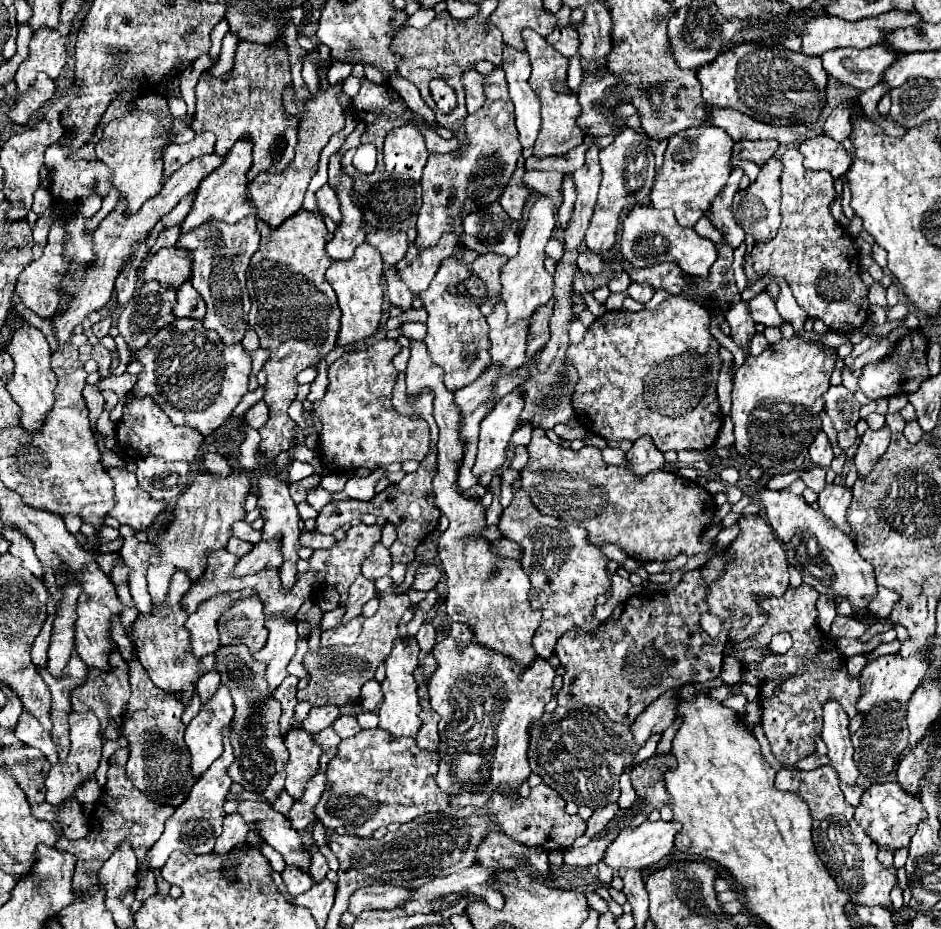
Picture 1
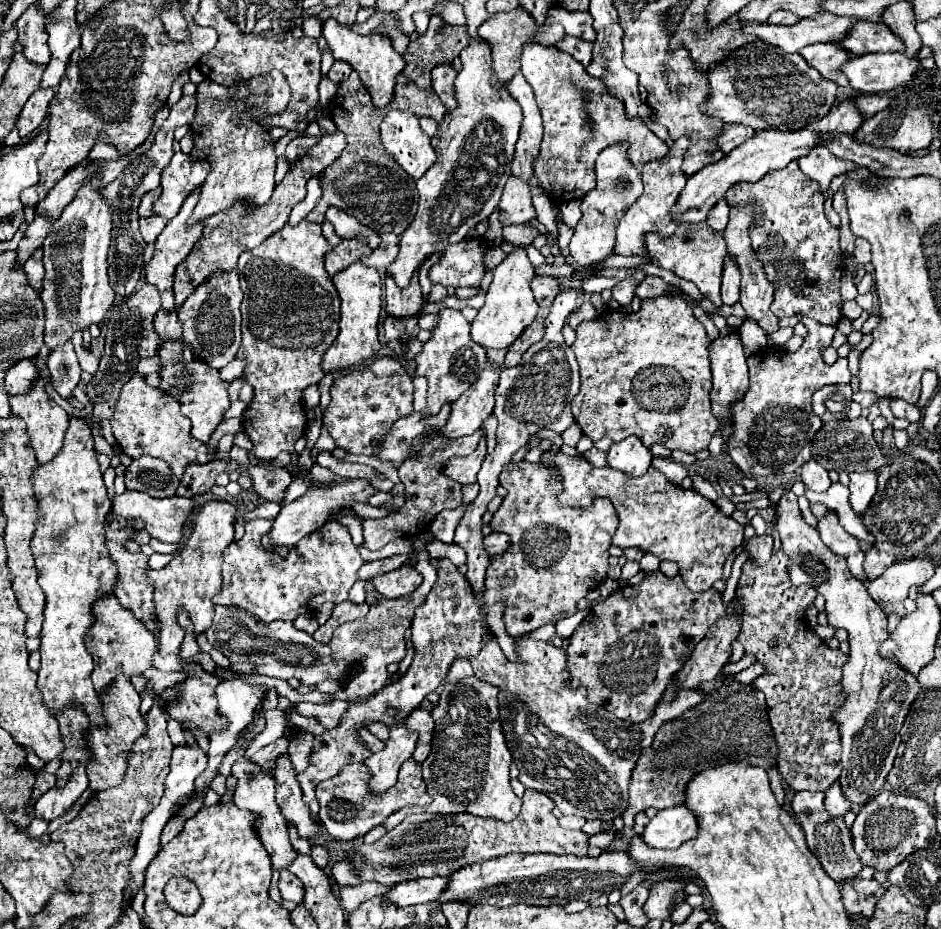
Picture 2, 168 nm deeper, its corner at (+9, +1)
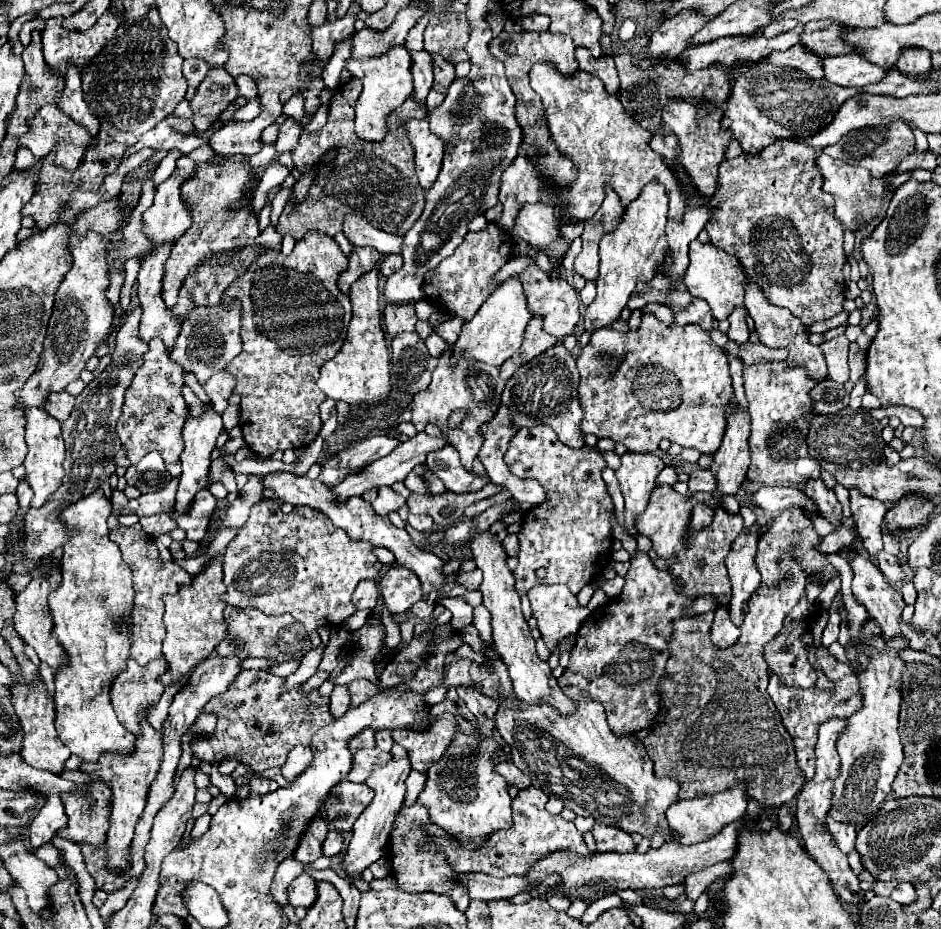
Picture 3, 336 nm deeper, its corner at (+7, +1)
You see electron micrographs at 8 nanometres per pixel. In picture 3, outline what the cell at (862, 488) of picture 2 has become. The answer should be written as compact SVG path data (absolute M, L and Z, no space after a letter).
M849 488L849 500L851 500L851 512L853 522L857 526L859 536L863 538L863 548L869 554L877 554L883 548L881 542L881 522L887 512L885 504L877 502L875 498L863 496L861 490Z

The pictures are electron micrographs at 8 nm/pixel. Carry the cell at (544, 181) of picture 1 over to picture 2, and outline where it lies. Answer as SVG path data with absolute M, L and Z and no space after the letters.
M561 216L557 218L557 224L559 224L559 248L561 248L563 254L567 256L567 246L569 246L569 240L571 240L571 236L573 236L573 228L565 226L565 224L561 222Z

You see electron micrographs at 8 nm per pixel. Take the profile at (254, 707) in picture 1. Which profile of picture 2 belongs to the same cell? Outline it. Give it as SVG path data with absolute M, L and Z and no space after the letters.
M237 760L233 766L233 774L237 776L237 790L235 790L233 802L239 808L245 808L245 810L259 814L259 838L271 856L273 868L277 868L277 870L289 868L289 864L297 858L297 852L291 846L291 840L287 834L287 822L283 822L283 816L279 814L279 806L275 802L275 780L273 780L273 776L259 772L259 768L249 760Z

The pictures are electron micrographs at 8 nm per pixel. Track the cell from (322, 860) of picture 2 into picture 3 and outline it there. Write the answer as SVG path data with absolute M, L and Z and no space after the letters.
M331 830L329 834L327 834L327 838L325 838L325 842L323 842L323 854L325 856L335 856L335 854L339 854L341 850L343 850L343 834L341 832L337 832L337 830Z

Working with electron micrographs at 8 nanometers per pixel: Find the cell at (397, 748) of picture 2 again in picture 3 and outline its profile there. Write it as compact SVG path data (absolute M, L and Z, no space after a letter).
M409 756L401 758L401 760L393 760L385 766L377 766L377 770L373 770L373 774L367 778L367 784L375 790L375 796L371 800L371 804L361 812L359 820L353 826L353 834L351 834L351 842L347 846L347 856L343 858L343 868L347 872L349 880L357 880L361 878L361 872L373 864L375 860L379 860L385 854L385 846L387 846L387 836L391 832L393 820L397 810L403 806L403 796L405 796L405 778L411 772L411 762Z

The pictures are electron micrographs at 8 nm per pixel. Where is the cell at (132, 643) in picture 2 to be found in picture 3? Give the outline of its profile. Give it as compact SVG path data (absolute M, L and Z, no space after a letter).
M133 658L125 664L125 670L117 674L111 686L111 704L119 722L133 734L139 734L139 718L137 712L141 708L149 708L159 700L165 686L159 680L167 670L163 658L149 662L147 666L139 666Z

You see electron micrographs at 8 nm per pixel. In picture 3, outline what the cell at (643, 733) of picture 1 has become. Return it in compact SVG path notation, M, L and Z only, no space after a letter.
M755 524L749 532L739 534L731 552L725 558L725 566L729 570L729 578L733 586L733 594L729 602L729 616L735 626L741 626L745 618L743 608L747 606L749 598L753 596L753 590L757 590L761 582L761 574L757 572L757 566L755 566L755 550L757 550L757 542L761 536L759 530L761 526Z

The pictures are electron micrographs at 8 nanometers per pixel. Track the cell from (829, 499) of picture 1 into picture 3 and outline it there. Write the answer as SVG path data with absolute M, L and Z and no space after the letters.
M857 552L853 560L847 560L847 564L849 564L851 570L853 570L853 586L851 586L853 596L855 596L859 602L863 602L865 608L867 608L867 612L869 612L869 616L875 618L875 620L881 624L885 642L887 642L889 646L897 648L897 650L907 648L907 640L901 636L901 630L899 630L899 616L901 616L901 612L903 612L903 606L905 606L903 596L901 596L887 580L883 580L885 576L883 576L881 570L877 568L877 564L869 560L867 554Z

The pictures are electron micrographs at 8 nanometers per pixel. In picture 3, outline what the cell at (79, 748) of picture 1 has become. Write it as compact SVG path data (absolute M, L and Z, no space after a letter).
M49 796L45 806L39 810L39 814L33 818L29 828L31 846L39 848L41 844L51 842L51 836L67 826L67 814L63 810L63 802L59 802L59 796Z

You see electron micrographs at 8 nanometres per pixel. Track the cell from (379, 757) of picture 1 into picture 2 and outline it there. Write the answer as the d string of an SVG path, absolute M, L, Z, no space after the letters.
M411 758L407 762L403 762L401 772L399 772L399 782L397 782L397 786L387 790L387 794L369 794L367 792L369 776L371 774L367 774L367 766L351 764L351 766L345 766L341 770L341 774L337 774L335 778L325 780L323 784L317 786L317 800L321 806L319 820L327 828L331 838L357 840L357 838L365 836L373 826L385 822L387 816L401 810L403 806L415 806L415 804L423 806L423 804L431 802L431 796L425 792L425 782L421 778L421 764L411 762Z

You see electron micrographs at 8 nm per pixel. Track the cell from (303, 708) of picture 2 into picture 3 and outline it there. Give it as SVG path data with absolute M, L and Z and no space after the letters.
M365 728L361 734L357 734L349 740L349 750L351 752L355 748L373 748L373 746L375 746L375 730L371 730L371 728Z

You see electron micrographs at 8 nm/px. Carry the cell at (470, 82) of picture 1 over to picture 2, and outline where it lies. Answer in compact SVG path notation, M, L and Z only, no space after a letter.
M441 64L441 66L435 66L435 70L433 70L433 88L435 88L437 96L445 102L447 110L455 108L455 94L453 94L455 76L457 76L457 72L453 70L451 64Z

